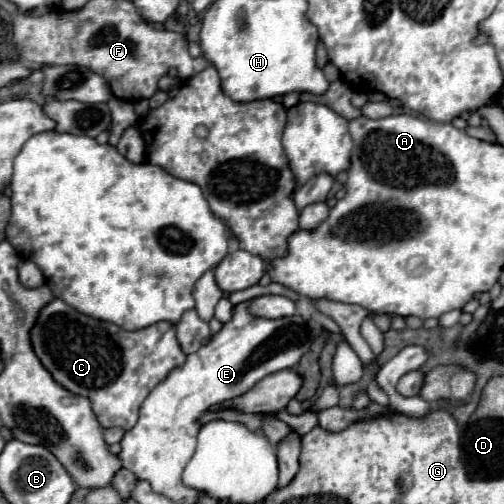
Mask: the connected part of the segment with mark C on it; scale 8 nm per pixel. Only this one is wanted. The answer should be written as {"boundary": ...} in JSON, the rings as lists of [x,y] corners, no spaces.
{"boundary":[[[53,299],[43,307],[31,331],[31,341],[37,357],[51,371],[57,383],[67,387],[71,393],[89,397],[103,427],[121,427],[125,431],[135,427],[139,407],[153,387],[157,387],[171,369],[183,365],[187,359],[183,349],[179,353],[175,327],[167,321],[129,333],[113,323],[87,317],[65,305],[61,299]]]}

